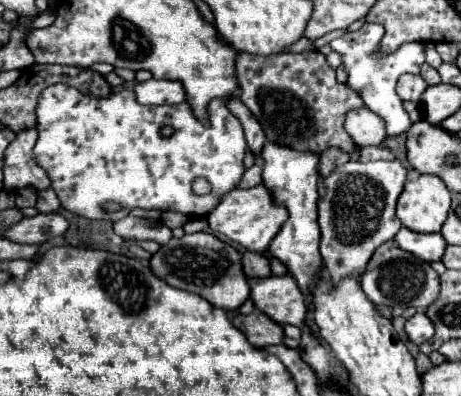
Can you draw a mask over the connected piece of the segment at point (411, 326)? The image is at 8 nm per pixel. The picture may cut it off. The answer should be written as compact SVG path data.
M416 312L408 322L406 322L406 334L414 344L422 344L434 336L434 324L428 318L426 312Z

